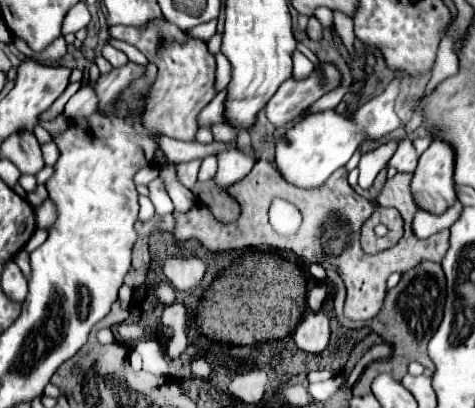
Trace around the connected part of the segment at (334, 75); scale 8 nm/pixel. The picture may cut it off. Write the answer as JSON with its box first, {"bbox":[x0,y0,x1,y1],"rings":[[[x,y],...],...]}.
{"bbox":[265,63,341,127],"rings":[[[321,63],[321,69],[325,77],[313,71],[311,77],[303,81],[289,79],[271,97],[271,101],[265,105],[265,113],[275,127],[283,127],[291,119],[295,119],[297,115],[307,111],[321,95],[325,95],[327,91],[335,89],[341,83],[341,75],[333,65]]]}

